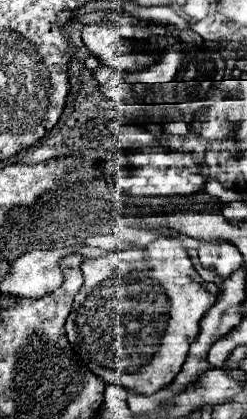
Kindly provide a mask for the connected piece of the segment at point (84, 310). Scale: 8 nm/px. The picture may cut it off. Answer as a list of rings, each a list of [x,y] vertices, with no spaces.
[[[159,237],[141,249],[87,259],[81,265],[81,271],[85,283],[75,295],[73,309],[65,323],[69,343],[79,353],[79,357],[87,361],[87,367],[105,383],[117,383],[141,395],[153,395],[159,389],[171,385],[185,363],[189,345],[199,335],[199,321],[217,299],[219,287],[201,279],[177,237]]]

